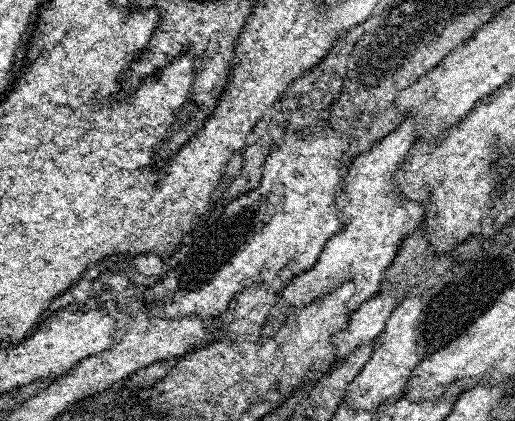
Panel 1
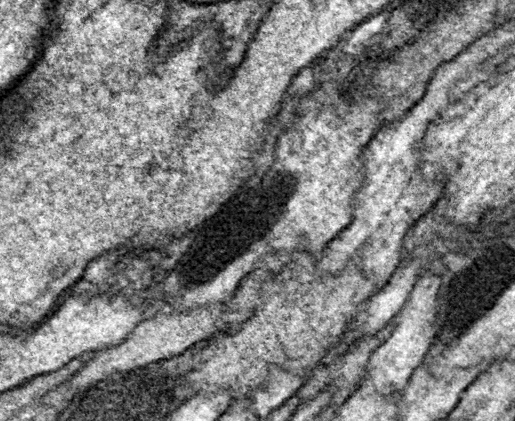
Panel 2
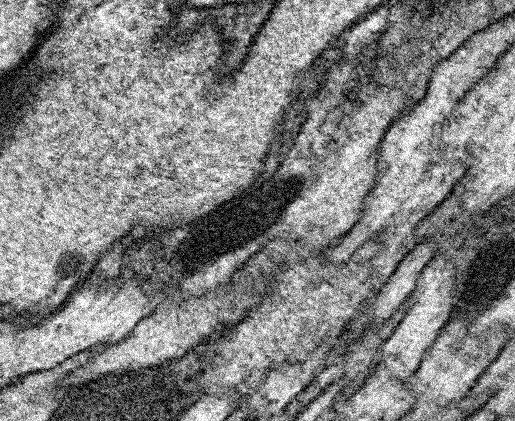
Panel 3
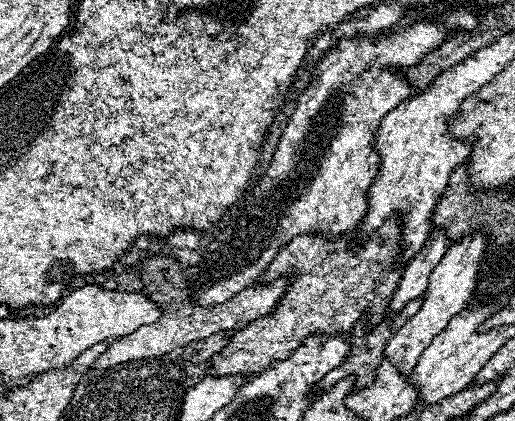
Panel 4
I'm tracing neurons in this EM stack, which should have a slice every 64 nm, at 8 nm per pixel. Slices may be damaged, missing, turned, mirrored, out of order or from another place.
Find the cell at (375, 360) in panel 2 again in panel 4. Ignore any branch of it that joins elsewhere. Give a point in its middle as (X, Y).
(453, 282)

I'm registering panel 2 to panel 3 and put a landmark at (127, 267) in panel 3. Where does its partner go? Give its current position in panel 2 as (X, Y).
(122, 275)

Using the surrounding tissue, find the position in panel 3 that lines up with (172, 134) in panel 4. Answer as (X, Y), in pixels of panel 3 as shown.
(173, 148)

